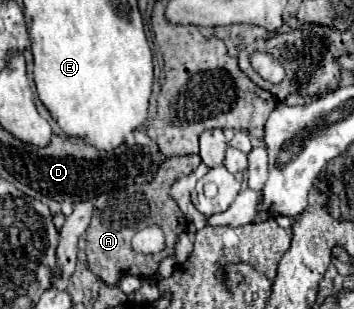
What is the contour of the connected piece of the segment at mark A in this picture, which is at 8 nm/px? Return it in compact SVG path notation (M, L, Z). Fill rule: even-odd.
M174 156L166 158L164 164L158 170L158 176L140 186L128 186L124 192L118 194L102 194L96 200L96 208L92 214L92 222L86 230L86 256L88 256L88 266L94 272L96 278L100 278L108 286L118 286L122 276L142 276L142 278L156 278L158 264L174 254L174 244L178 236L186 230L186 218L178 204L168 196L168 186L178 180L184 174L194 172L200 166L200 156ZM146 224L160 224L160 228L166 234L166 248L156 254L156 256L144 256L136 254L130 246L132 230L136 226L146 226Z

